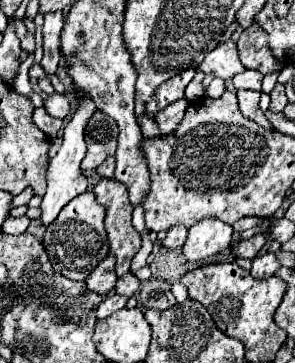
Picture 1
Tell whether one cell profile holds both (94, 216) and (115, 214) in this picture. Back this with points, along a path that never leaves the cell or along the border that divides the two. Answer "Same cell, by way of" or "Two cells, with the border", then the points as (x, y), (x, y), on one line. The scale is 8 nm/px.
Two cells, with the border (93, 191), (97, 204), (100, 204), (101, 208), (105, 209), (104, 229), (107, 244), (109, 247), (109, 256)

